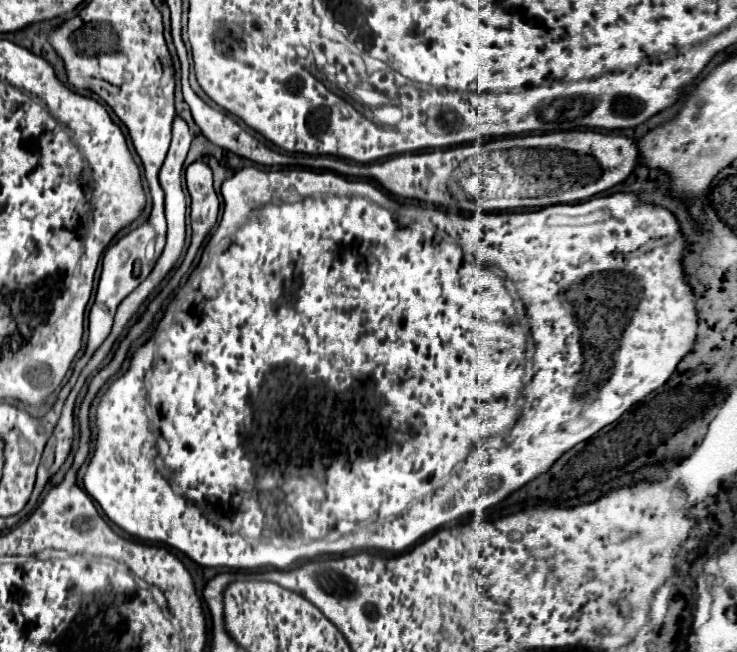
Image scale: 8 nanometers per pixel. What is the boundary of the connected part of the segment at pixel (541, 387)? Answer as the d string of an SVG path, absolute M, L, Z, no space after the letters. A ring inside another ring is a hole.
M246 166L246 168L238 170L234 176L230 176L228 180L224 180L222 198L224 201L222 218L205 244L199 264L190 273L185 284L177 290L174 299L164 311L162 320L156 324L156 332L134 352L127 372L112 380L108 384L108 388L100 394L100 400L96 406L96 446L94 446L94 454L92 454L92 460L88 464L88 470L82 478L86 492L100 504L104 514L116 526L120 526L126 534L140 538L144 542L152 542L152 544L168 544L168 546L184 552L186 556L190 556L200 566L210 566L210 568L226 568L228 566L232 570L258 570L258 568L270 566L276 570L286 570L294 562L309 561L325 555L341 555L349 553L350 550L380 550L380 552L388 552L388 554L404 552L406 548L410 548L412 544L422 540L426 534L432 534L440 526L458 520L464 515L484 512L484 510L500 504L502 500L506 500L512 492L516 492L518 488L522 488L524 484L528 484L536 476L544 474L564 452L574 448L578 442L588 440L598 430L602 430L604 426L618 420L632 404L640 402L644 396L648 396L650 392L660 388L672 376L672 372L676 370L676 364L684 358L684 354L688 354L694 346L696 328L698 328L696 294L694 294L692 286L688 284L688 278L686 278L686 272L682 266L688 242L680 230L676 216L668 208L640 202L636 192L616 192L610 196L594 196L586 202L552 204L552 206L544 206L540 210L530 210L530 212L488 212L488 214L474 214L474 216L470 214L468 216L468 214L452 214L452 212L432 208L432 206L425 208L424 205L414 206L410 203L397 202L395 198L373 182L365 179L349 179L340 176L340 174L334 174L332 171L319 172L303 168L268 171L258 170L254 166ZM564 290L568 290L568 300L572 300L576 316L570 310L570 304L562 298ZM576 320L580 320L580 332L584 332L584 372L582 372L582 338L578 334L578 322ZM286 360L288 360L288 390L284 386ZM578 384L584 384L584 388L590 388L590 390L596 388L596 384L600 384L600 388L586 392L588 396L578 396L578 392L584 392L584 388L578 388ZM162 460L164 460L164 466L170 470L172 482L178 484L182 496L174 494L170 482L166 480L166 476L162 476L162 471L159 468L162 467L160 466ZM358 492L368 492L368 504L364 502L364 508L360 504Z

